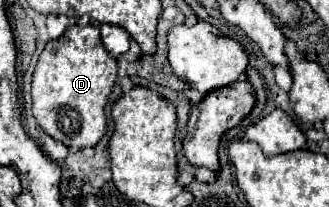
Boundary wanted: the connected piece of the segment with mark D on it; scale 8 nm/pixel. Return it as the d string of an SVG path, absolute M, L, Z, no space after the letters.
M73 25L65 31L65 35L57 41L49 41L43 49L37 69L33 73L33 115L43 131L47 131L55 141L65 143L69 149L85 149L95 147L101 137L107 133L107 117L105 117L105 105L109 101L109 95L113 91L113 85L117 81L117 61L107 53L107 49L101 43L101 33L97 25Z

